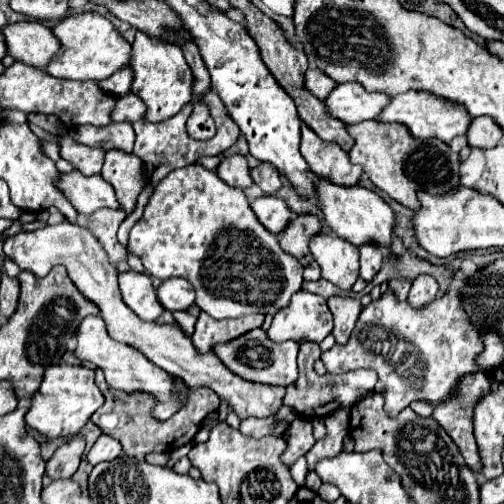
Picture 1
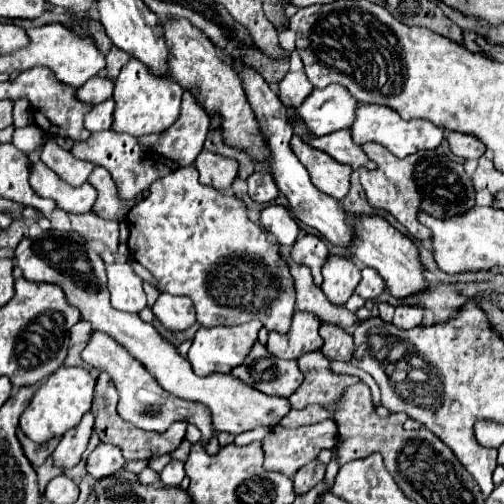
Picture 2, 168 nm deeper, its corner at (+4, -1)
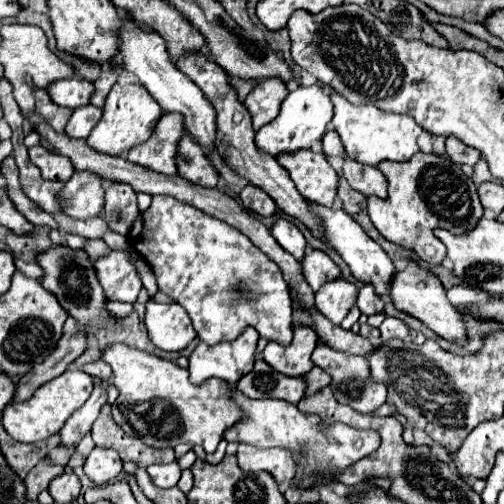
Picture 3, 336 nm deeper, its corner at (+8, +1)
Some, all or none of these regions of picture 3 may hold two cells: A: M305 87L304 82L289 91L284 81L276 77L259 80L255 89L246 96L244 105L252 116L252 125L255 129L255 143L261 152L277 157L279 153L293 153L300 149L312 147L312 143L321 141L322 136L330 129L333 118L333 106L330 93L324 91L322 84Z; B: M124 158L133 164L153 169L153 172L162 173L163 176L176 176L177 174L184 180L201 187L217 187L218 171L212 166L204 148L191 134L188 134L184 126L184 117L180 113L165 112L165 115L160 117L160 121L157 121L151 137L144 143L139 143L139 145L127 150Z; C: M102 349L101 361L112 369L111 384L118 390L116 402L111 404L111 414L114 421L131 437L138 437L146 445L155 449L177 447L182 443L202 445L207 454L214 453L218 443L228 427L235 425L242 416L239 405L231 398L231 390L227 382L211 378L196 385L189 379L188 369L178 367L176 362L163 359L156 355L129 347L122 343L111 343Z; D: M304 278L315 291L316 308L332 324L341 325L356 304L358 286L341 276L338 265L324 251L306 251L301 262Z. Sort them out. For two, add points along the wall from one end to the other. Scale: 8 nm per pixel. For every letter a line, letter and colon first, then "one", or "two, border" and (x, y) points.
A: two, border (289, 91), (281, 102), (277, 115), (256, 131)
B: two, border (187, 134), (179, 140), (177, 145), (177, 173)
C: one
D: two, border (340, 276), (325, 281), (315, 292)

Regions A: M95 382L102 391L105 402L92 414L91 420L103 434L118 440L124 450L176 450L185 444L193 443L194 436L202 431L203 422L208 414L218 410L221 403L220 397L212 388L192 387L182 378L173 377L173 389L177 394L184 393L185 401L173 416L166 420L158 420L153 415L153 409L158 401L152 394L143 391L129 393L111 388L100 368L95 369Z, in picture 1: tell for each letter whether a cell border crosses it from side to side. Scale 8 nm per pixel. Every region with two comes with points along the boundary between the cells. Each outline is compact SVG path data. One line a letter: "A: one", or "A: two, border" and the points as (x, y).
A: one

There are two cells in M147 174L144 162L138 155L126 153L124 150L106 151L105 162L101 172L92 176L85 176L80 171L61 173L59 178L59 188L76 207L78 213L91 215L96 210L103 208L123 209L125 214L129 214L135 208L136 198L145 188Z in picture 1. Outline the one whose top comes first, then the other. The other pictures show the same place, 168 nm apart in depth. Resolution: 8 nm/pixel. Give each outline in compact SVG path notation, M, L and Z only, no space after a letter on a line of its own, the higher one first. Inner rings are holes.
M124 150L106 151L105 162L99 173L113 187L124 213L131 213L137 203L136 198L147 183L142 159Z
M80 171L61 173L58 185L78 213L91 215L103 208L122 209L113 187L100 173L92 176Z

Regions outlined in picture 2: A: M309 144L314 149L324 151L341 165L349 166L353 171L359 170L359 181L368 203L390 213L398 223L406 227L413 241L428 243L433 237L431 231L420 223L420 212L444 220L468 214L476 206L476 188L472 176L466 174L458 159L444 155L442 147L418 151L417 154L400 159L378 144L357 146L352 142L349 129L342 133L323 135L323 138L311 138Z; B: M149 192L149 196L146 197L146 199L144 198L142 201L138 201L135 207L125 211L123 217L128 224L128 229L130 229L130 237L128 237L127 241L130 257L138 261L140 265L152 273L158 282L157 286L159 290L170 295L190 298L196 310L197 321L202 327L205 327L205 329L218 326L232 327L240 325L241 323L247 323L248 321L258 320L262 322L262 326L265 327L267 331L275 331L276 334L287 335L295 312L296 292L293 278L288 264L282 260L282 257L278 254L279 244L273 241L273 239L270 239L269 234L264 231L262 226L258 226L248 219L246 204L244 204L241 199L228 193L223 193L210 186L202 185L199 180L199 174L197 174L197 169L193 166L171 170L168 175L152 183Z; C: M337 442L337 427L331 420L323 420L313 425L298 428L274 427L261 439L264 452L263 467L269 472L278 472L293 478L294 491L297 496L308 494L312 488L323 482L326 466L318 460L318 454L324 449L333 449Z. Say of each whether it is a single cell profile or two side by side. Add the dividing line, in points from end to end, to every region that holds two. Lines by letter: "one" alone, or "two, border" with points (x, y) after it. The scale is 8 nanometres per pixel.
A: two, border (362, 146), (361, 149), (376, 164), (376, 167), (374, 169), (359, 170)
B: one
C: two, border (316, 457), (314, 460), (304, 464), (293, 477)

